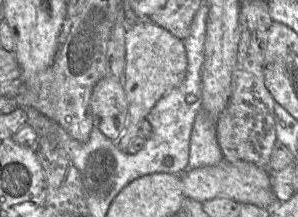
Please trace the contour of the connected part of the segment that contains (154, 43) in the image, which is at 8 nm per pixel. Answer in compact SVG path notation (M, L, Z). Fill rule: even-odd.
M140 19L131 24L126 33L126 63L122 84L128 104L127 123L124 133L115 142L124 150L134 137L137 127L155 104L183 80L187 69L187 56L183 41L150 19Z

